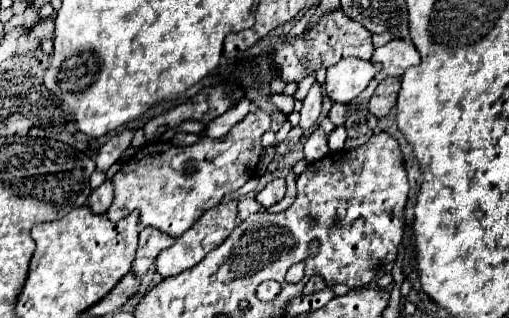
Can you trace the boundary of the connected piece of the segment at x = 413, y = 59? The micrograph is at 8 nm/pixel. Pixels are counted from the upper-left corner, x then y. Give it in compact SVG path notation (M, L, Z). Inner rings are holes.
M394 38L388 44L376 48L370 60L382 64L382 70L376 74L376 80L380 82L388 76L402 76L404 70L410 66L418 66L420 54L410 40Z

